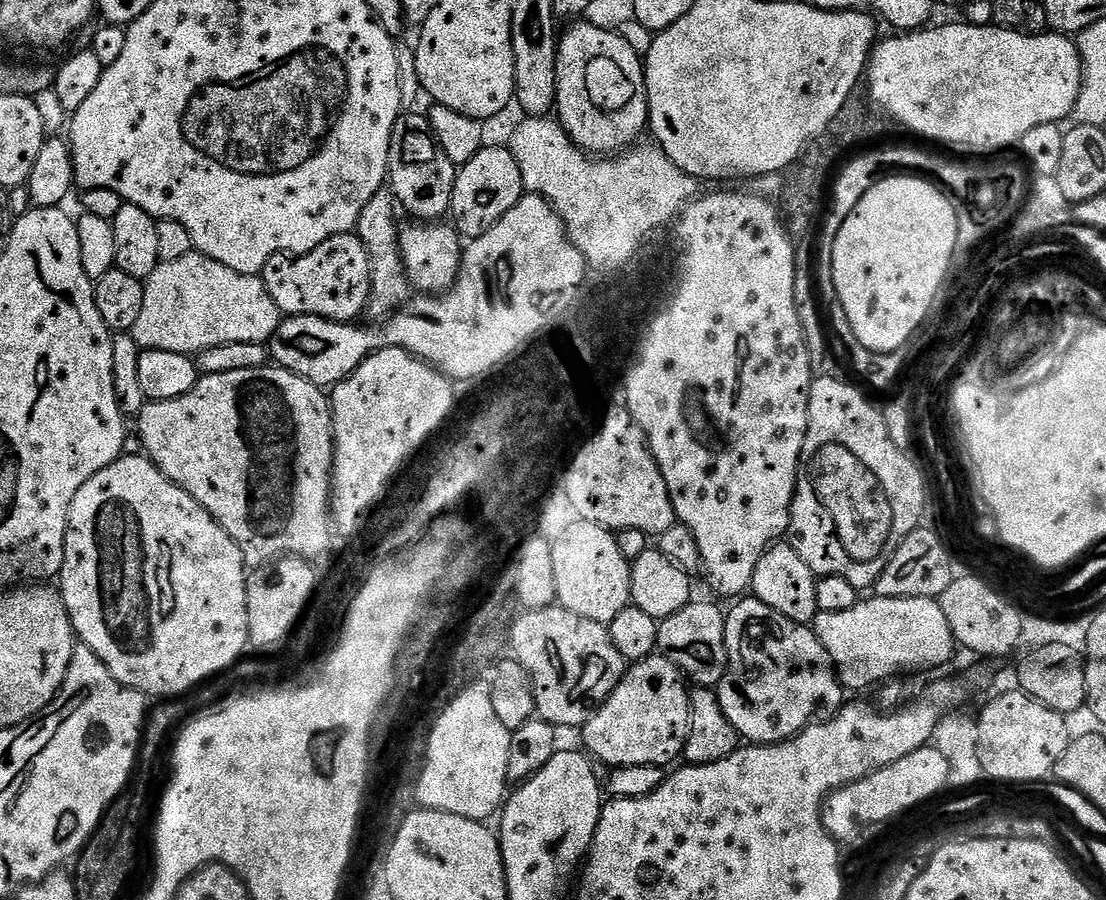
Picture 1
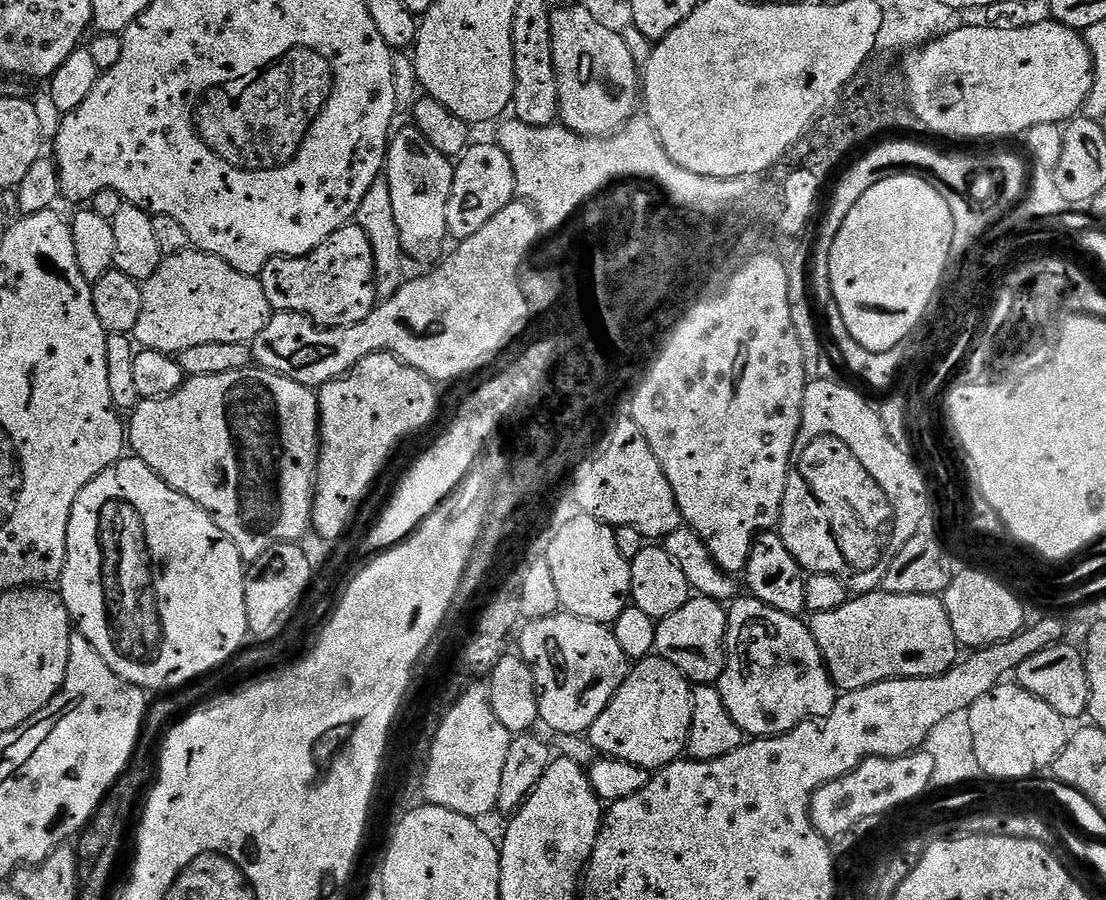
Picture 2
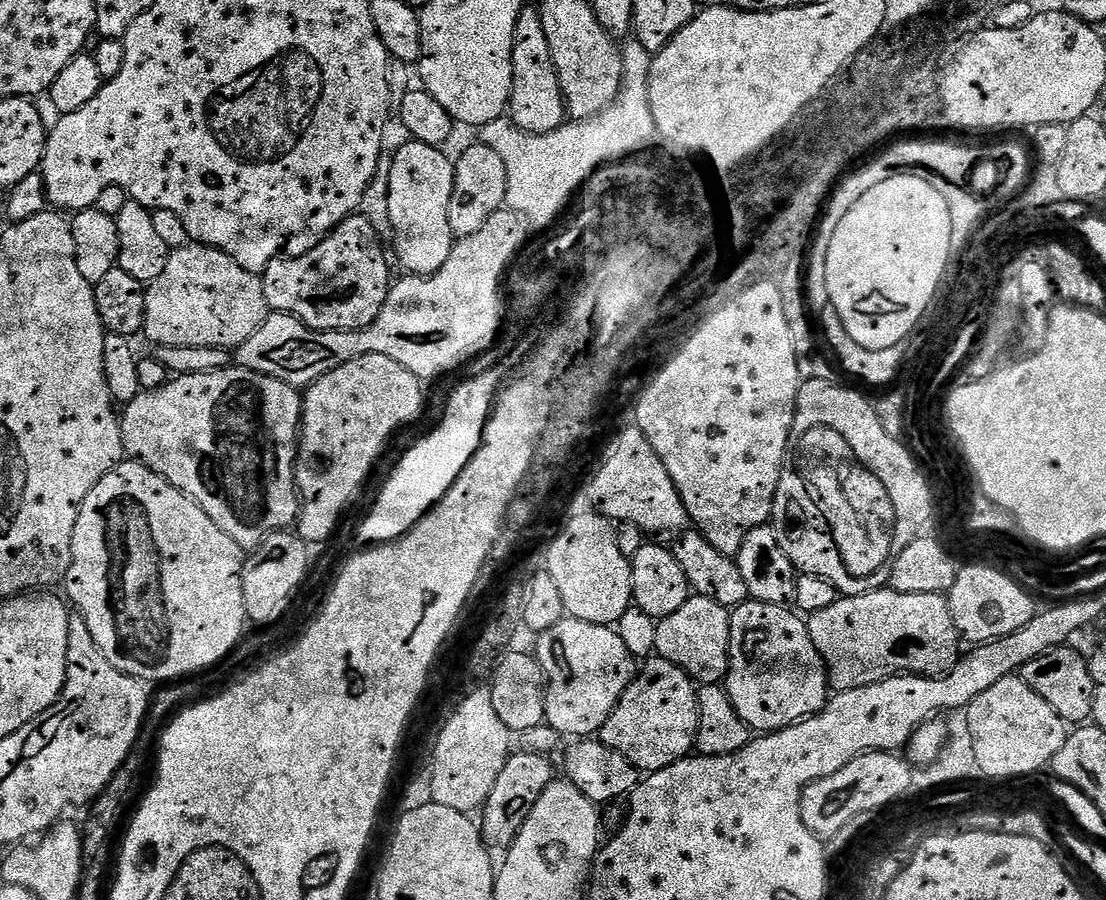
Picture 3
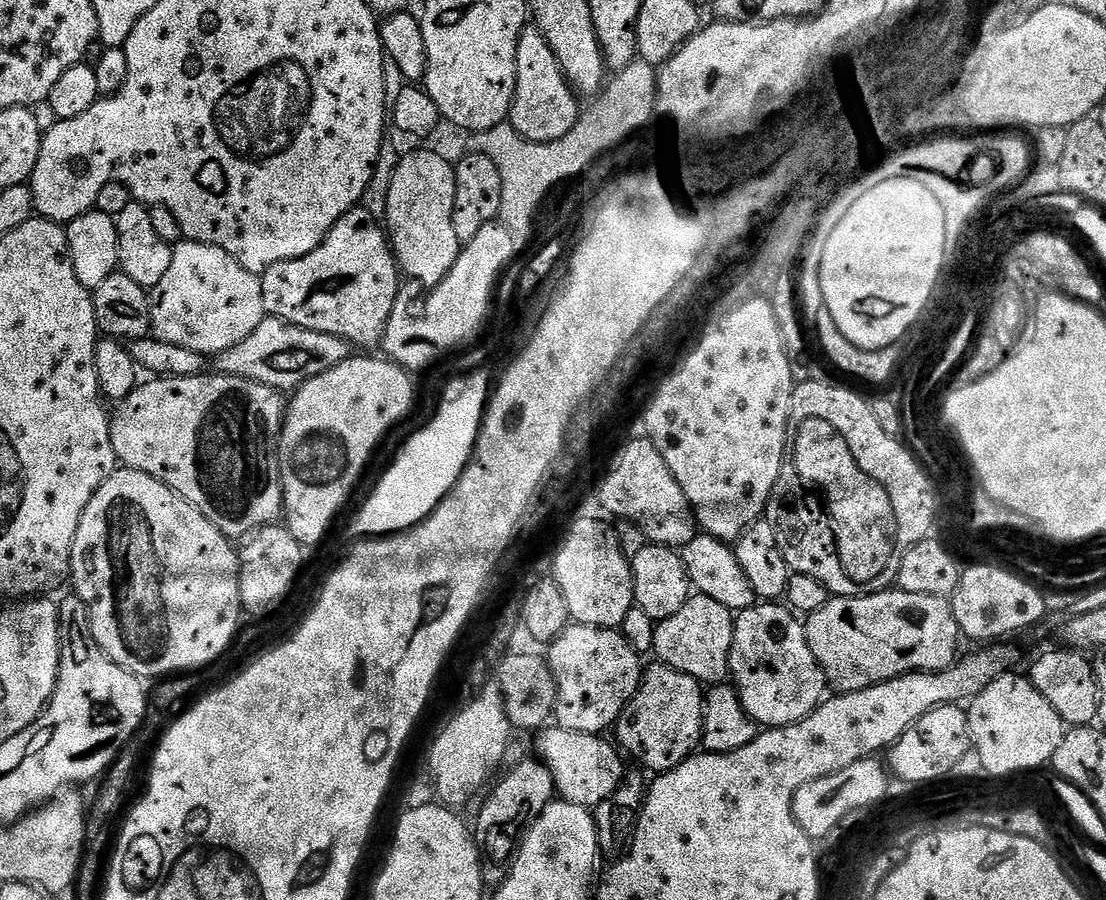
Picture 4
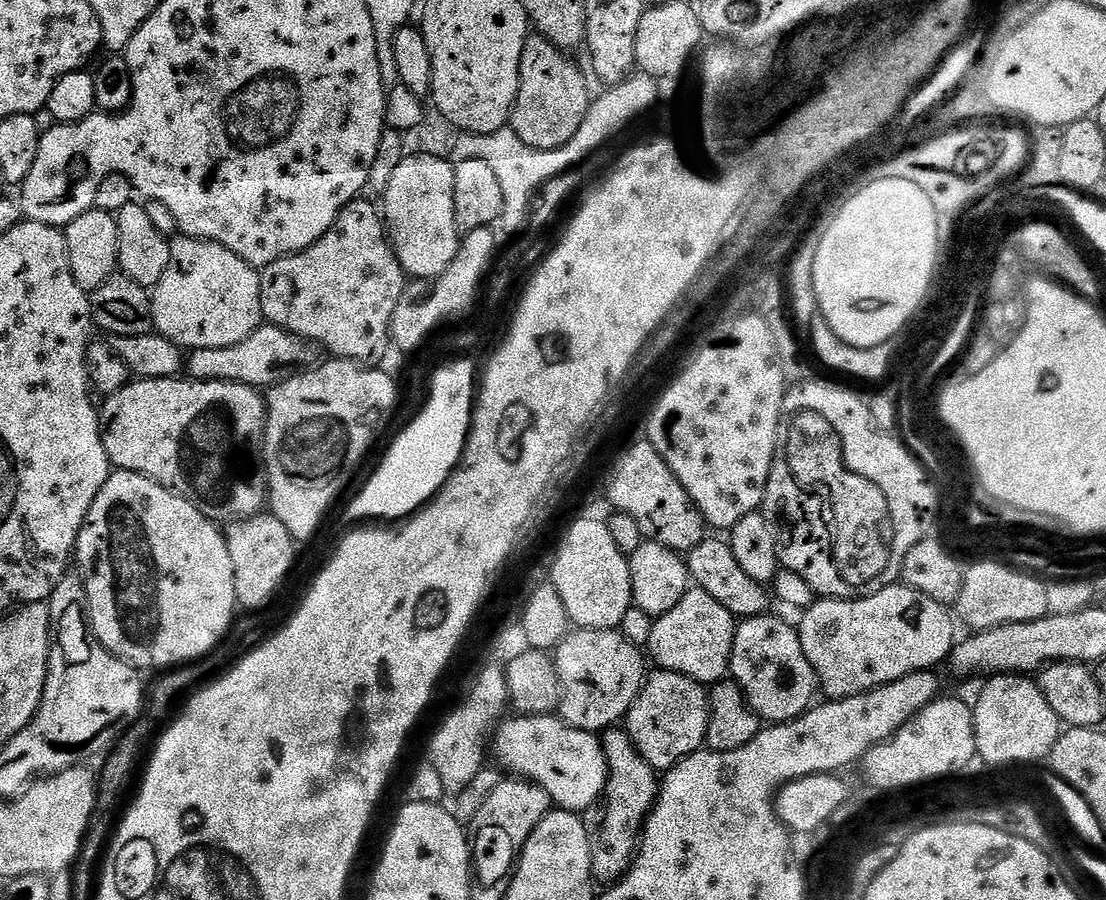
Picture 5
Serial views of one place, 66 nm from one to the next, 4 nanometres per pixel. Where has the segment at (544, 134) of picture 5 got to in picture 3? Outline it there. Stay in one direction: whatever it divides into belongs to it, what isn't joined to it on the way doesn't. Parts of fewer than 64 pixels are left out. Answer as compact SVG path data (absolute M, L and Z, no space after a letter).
M536 6L521 8L518 26L514 26L512 97L508 112L512 121L530 134L550 134L550 130L558 130L566 122L564 95L550 54L550 42L546 42L546 30L542 30L540 10Z

